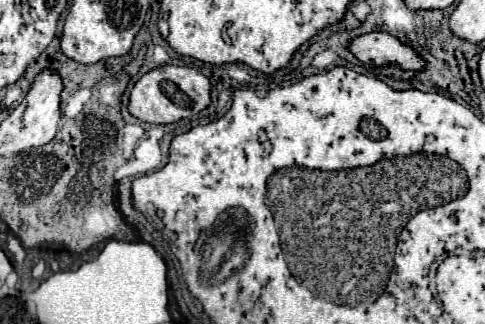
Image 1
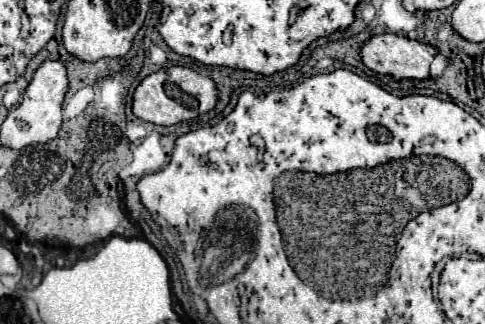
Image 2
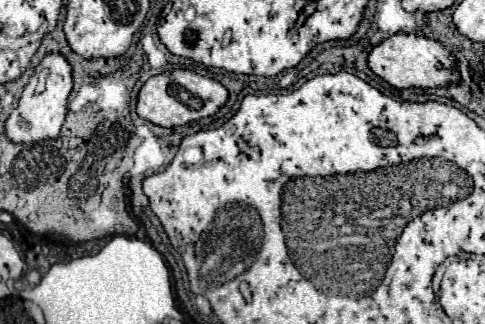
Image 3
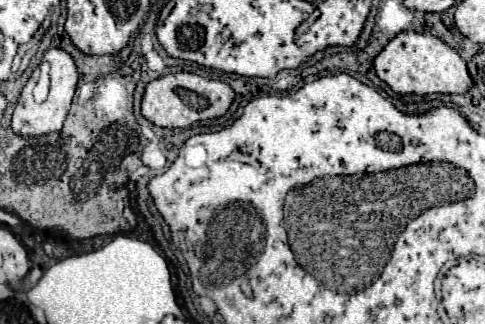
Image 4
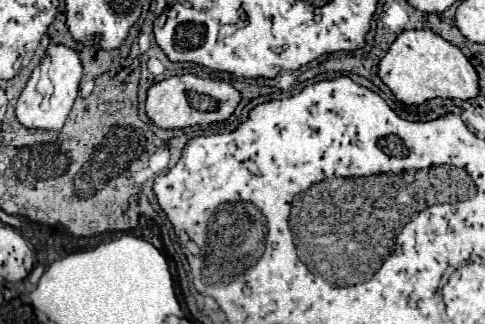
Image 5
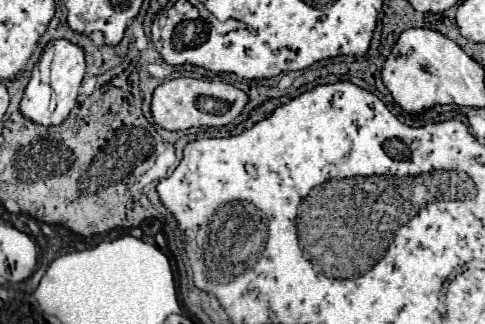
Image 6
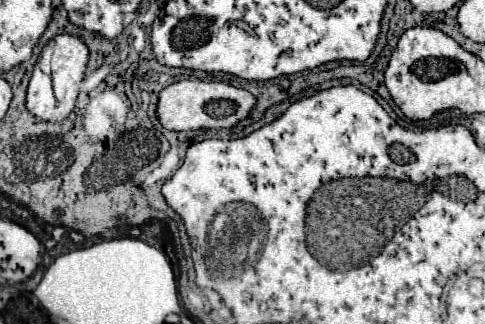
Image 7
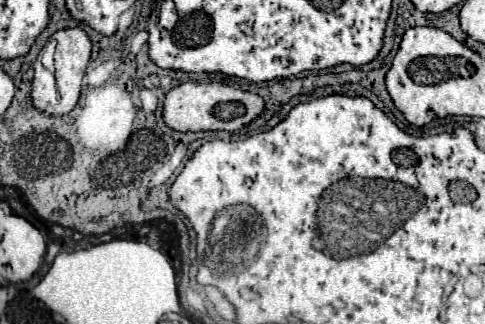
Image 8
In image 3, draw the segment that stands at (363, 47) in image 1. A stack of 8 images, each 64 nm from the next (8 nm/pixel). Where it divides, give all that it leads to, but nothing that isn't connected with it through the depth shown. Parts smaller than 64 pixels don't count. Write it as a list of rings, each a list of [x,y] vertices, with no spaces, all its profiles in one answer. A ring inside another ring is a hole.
[[[394,34],[390,38],[384,38],[378,46],[374,46],[368,52],[368,66],[376,76],[384,78],[394,88],[410,88],[410,86],[438,88],[460,82],[454,56],[440,42],[416,34]],[[438,62],[444,64],[442,70],[436,68]]]

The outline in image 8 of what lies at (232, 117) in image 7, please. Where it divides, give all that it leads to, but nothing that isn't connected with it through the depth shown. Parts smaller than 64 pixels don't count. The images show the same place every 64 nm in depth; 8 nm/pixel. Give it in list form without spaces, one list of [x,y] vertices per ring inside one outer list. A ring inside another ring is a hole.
[[[184,82],[164,94],[164,110],[162,118],[168,128],[178,132],[206,132],[206,130],[228,130],[236,132],[258,118],[264,110],[264,100],[258,94],[244,92],[240,88],[232,88],[228,84],[210,82]]]

